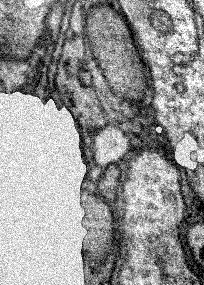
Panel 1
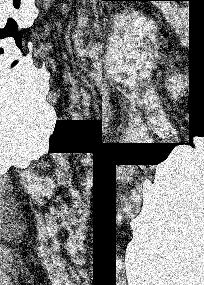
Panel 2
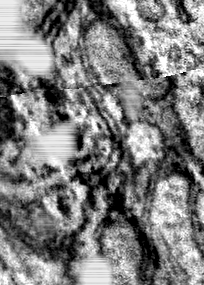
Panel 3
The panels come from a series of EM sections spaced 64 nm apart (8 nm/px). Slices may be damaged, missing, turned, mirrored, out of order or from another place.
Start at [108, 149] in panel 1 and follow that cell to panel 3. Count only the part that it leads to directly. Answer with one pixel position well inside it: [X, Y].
[145, 142]

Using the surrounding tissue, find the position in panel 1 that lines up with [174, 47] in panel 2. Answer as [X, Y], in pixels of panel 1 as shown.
[198, 197]

